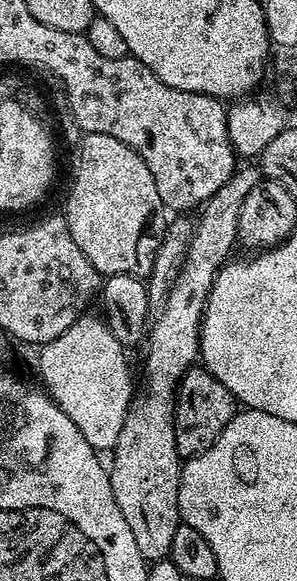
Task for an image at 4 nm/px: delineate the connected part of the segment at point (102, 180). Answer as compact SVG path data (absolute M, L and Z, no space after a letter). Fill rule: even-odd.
M84 134L81 139L80 163L76 166L76 179L73 180L72 191L68 194L66 211L70 236L74 236L74 244L82 248L82 256L86 256L90 264L94 264L101 276L133 274L136 278L147 279L154 268L154 260L158 256L158 248L166 229L164 205L158 196L154 176L150 176L146 160L142 160L142 156L134 152L134 148L122 144L122 140L114 140L114 136L101 134Z

